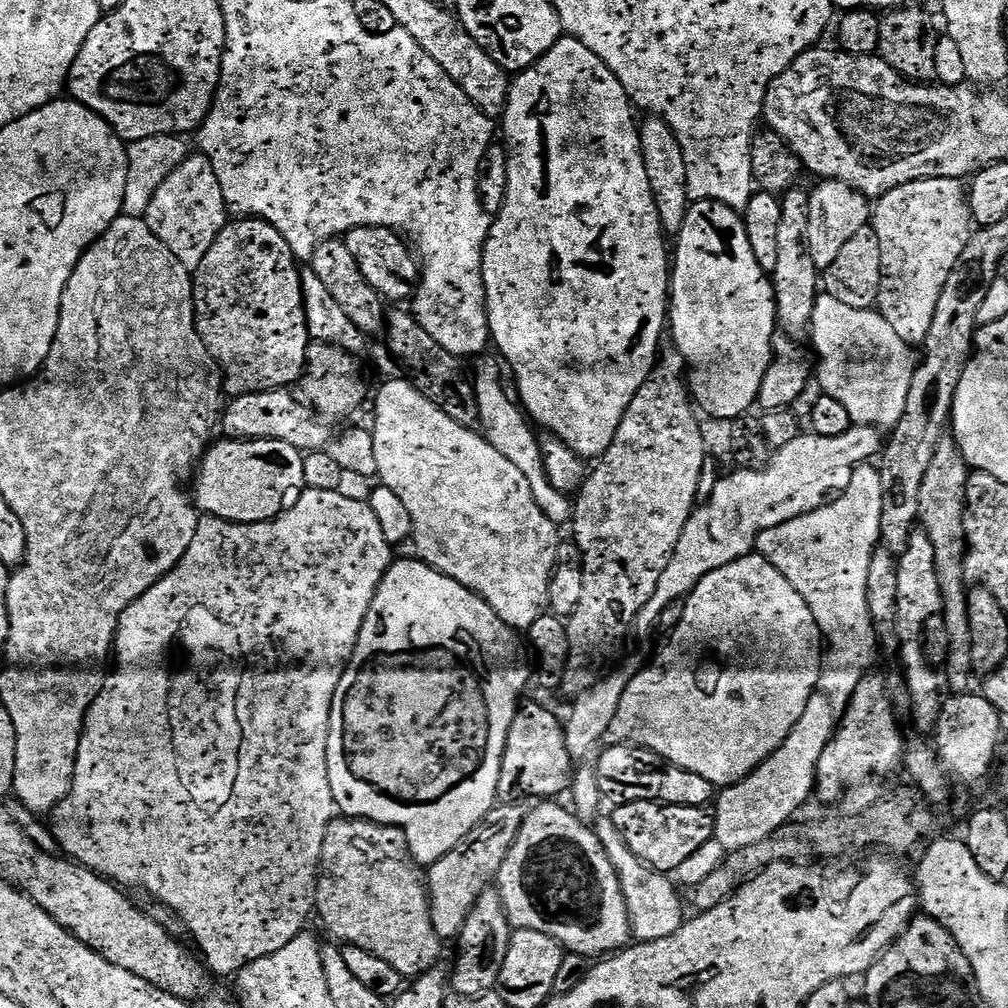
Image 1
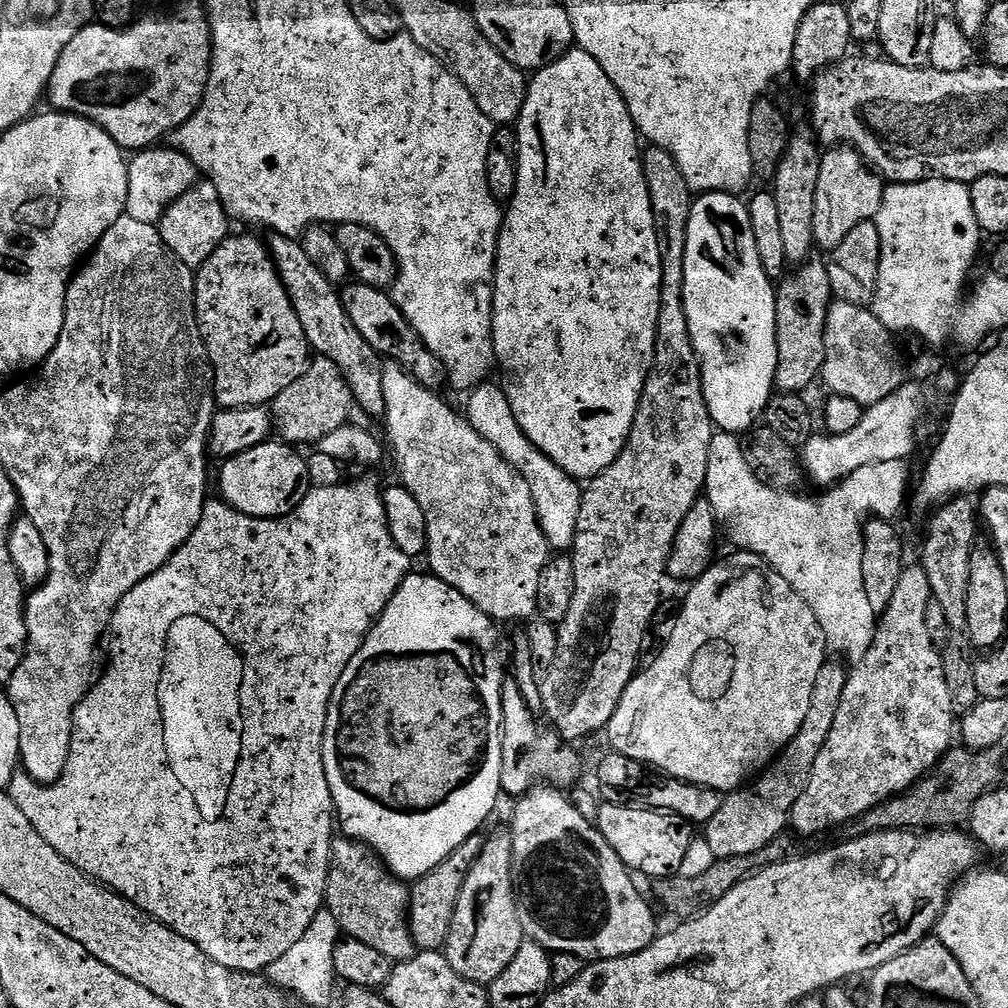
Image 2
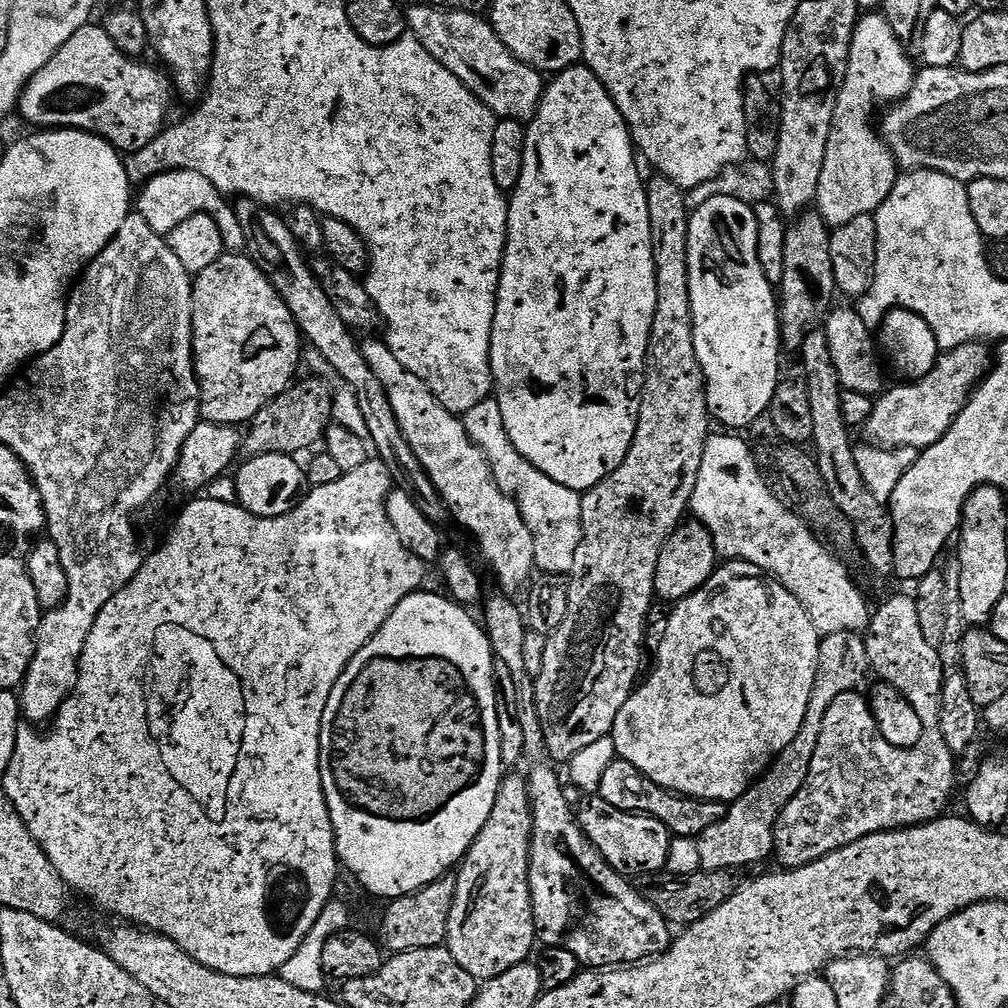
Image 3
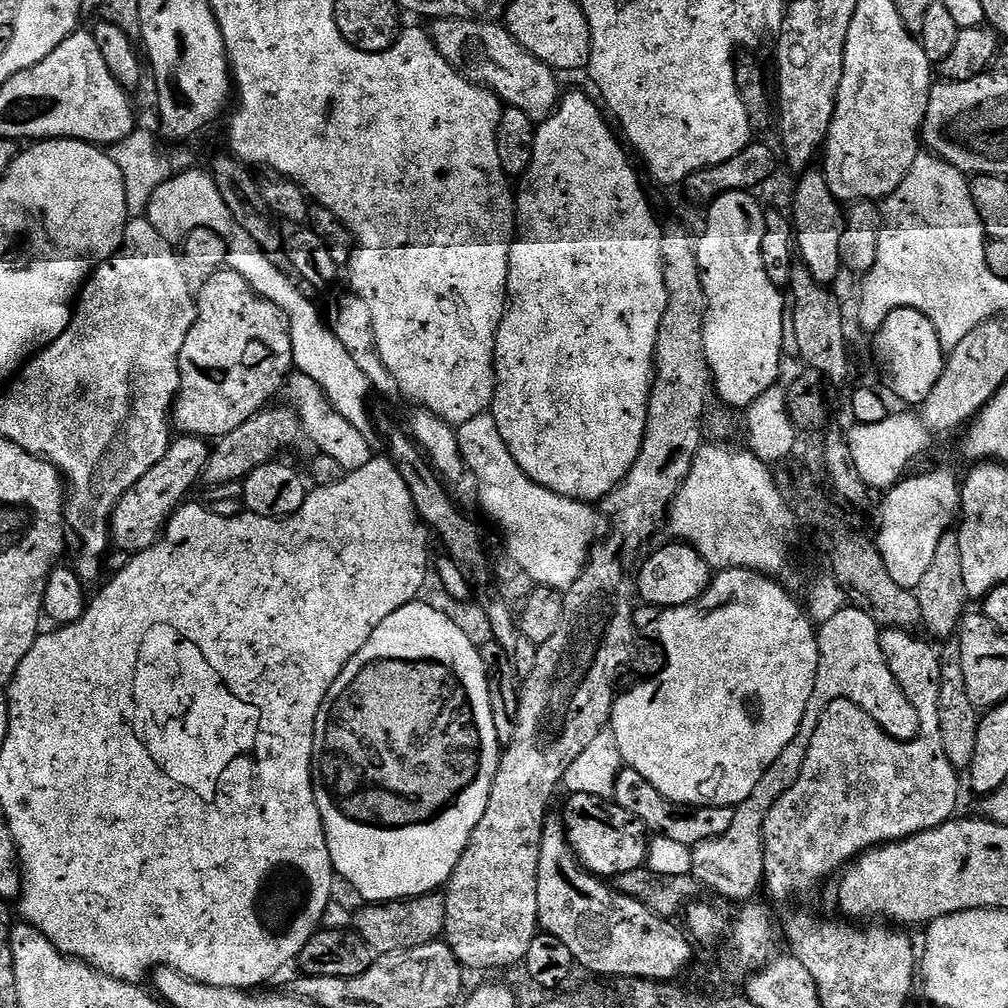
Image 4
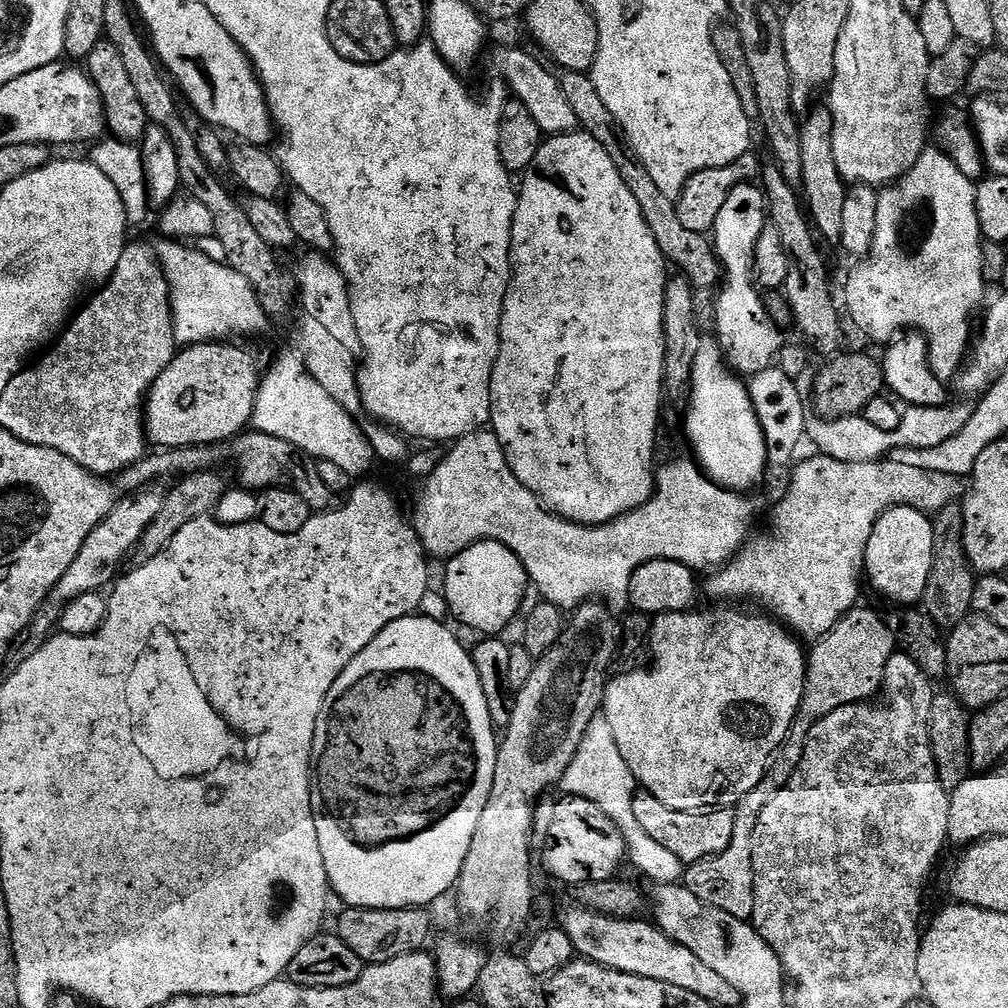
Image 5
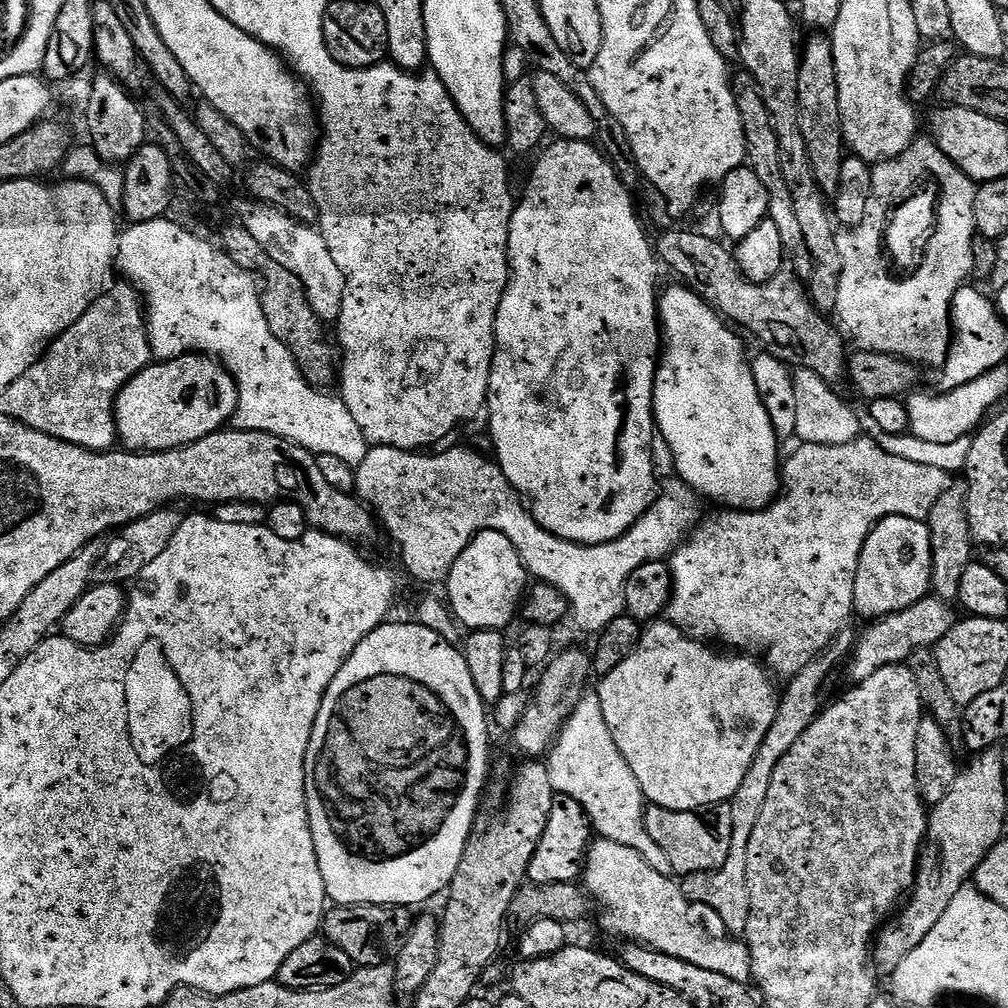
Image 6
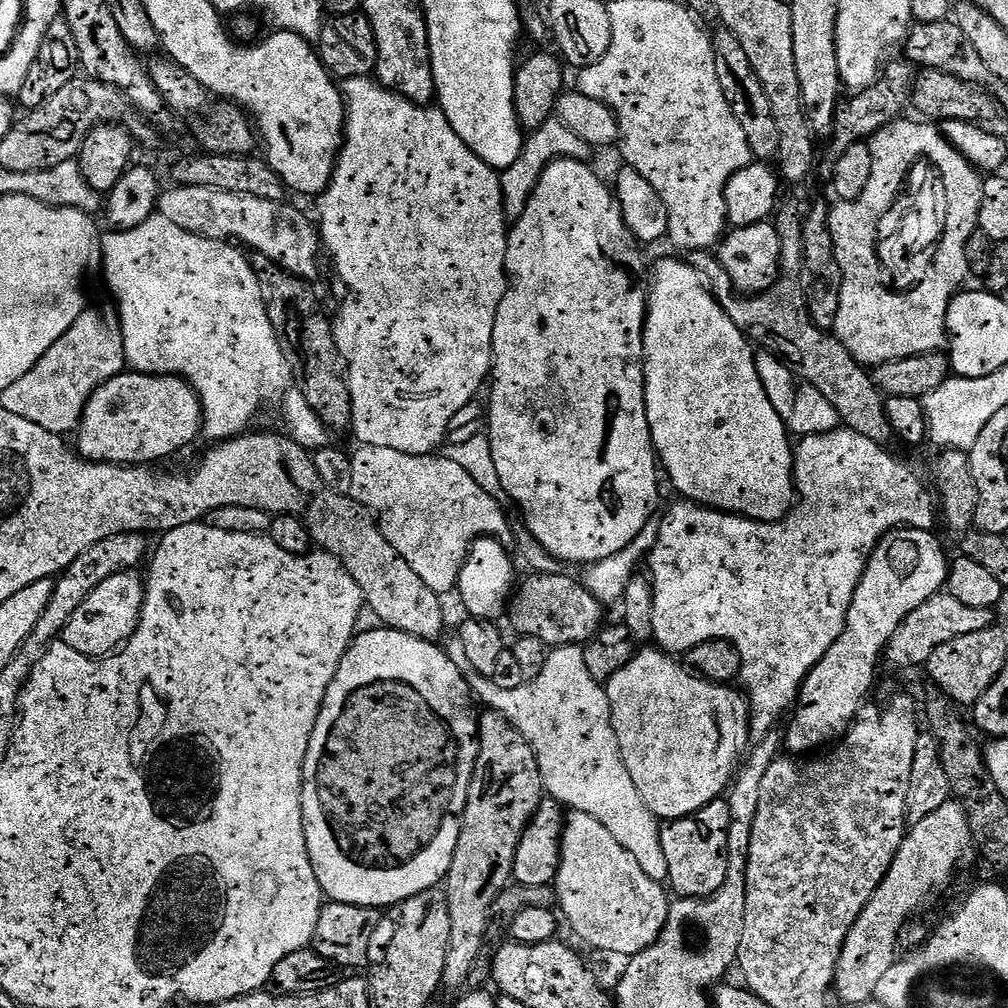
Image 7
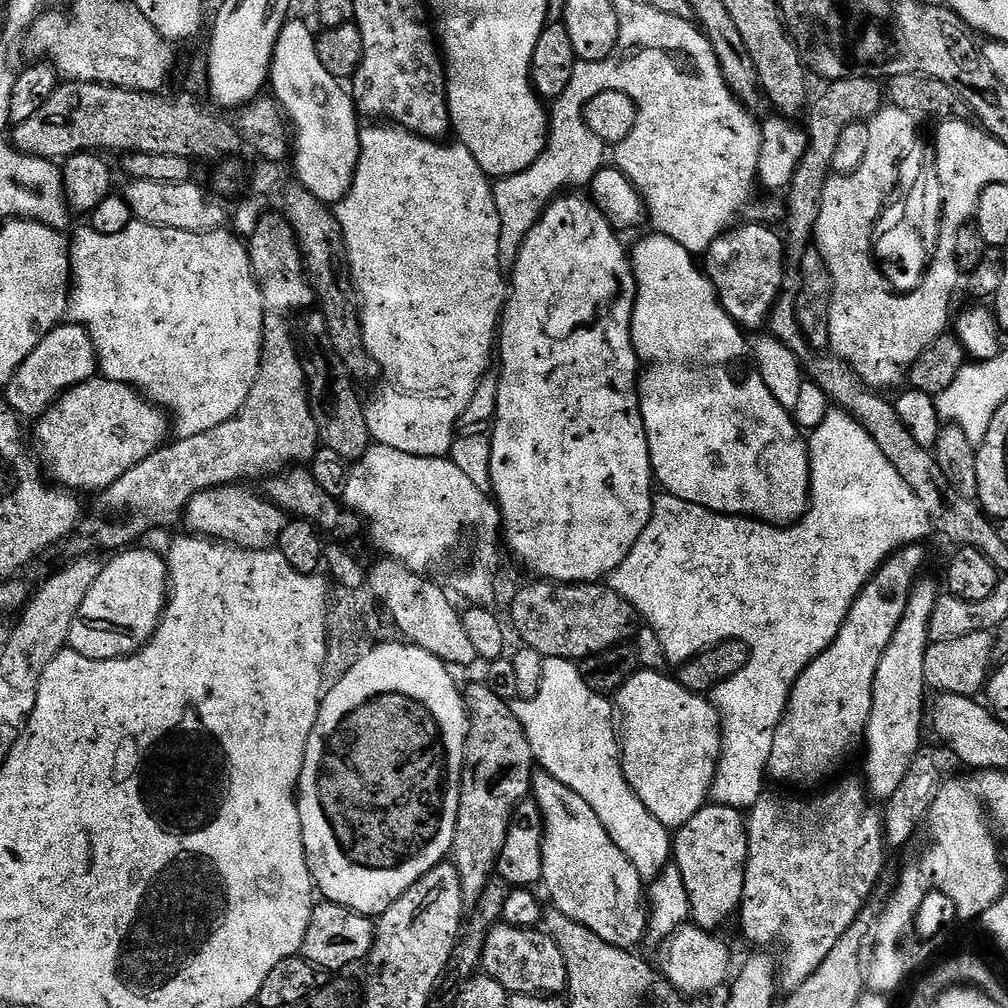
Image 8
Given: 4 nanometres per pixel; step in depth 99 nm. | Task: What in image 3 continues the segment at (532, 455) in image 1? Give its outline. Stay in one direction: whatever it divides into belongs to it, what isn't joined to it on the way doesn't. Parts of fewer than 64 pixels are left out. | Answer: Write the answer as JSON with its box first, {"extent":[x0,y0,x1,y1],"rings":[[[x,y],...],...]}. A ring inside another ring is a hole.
{"extent":[463,398,582,574],"rings":[[[489,398],[478,402],[478,406],[470,406],[470,410],[463,413],[464,429],[466,434],[480,447],[482,454],[490,462],[490,468],[494,474],[494,480],[507,496],[511,496],[520,508],[522,518],[530,530],[534,540],[534,558],[536,568],[544,574],[568,574],[574,566],[574,554],[578,550],[578,542],[582,538],[582,506],[581,497],[559,482],[554,482],[554,478],[548,478],[538,470],[538,466],[532,466],[522,458],[522,454],[514,448],[514,442],[510,442],[510,434],[506,432],[506,426],[502,422],[502,406],[494,398]]]}

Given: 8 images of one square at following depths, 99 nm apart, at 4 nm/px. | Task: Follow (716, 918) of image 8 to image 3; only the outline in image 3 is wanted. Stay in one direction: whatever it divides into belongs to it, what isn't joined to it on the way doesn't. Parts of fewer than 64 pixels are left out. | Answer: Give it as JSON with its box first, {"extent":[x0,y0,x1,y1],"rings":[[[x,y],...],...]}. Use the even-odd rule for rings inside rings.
{"extent":[598,758,728,838],"rings":[[[614,758],[610,766],[606,766],[606,774],[602,774],[602,782],[598,786],[598,795],[620,812],[658,818],[658,822],[669,828],[676,838],[699,838],[706,830],[710,830],[710,826],[714,826],[714,822],[722,822],[728,813],[728,804],[720,804],[716,800],[696,800],[692,796],[679,796],[676,792],[658,786],[658,782],[650,782],[650,778],[642,774],[642,770],[619,758]]]}

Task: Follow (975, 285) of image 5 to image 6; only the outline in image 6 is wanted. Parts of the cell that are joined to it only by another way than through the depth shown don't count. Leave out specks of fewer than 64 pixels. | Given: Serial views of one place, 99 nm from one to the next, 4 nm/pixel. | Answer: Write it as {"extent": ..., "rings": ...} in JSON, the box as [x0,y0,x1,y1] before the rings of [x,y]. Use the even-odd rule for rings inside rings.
{"extent":[838,161,977,369],"rings":[[[943,161],[938,173],[945,182],[946,202],[944,204],[944,216],[940,228],[945,237],[960,236],[953,244],[942,242],[938,246],[926,250],[922,254],[924,260],[920,269],[913,276],[905,280],[899,280],[888,272],[864,272],[868,268],[867,256],[871,252],[878,252],[880,247],[880,227],[874,222],[859,224],[856,228],[847,229],[848,244],[846,240],[846,303],[838,310],[838,324],[846,333],[847,339],[853,345],[862,346],[866,352],[884,352],[888,356],[903,356],[925,369],[943,369],[948,360],[948,351],[952,344],[952,326],[949,320],[952,303],[960,288],[969,283],[974,266],[974,250],[972,239],[977,236],[976,223],[974,222],[974,198],[976,197],[977,185],[972,180],[951,164]]]}

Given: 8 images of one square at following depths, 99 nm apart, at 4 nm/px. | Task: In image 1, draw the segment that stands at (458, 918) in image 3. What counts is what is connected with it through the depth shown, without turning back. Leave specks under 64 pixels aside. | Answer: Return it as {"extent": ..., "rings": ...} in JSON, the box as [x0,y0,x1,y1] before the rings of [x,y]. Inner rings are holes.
{"extent":[450,890,513,996],"rings":[[[495,890],[483,892],[478,902],[474,902],[474,910],[470,910],[470,918],[466,918],[466,926],[462,926],[454,944],[456,965],[450,968],[451,991],[460,996],[481,996],[493,991],[499,985],[502,962],[506,962],[506,950],[513,931],[500,893]]]}

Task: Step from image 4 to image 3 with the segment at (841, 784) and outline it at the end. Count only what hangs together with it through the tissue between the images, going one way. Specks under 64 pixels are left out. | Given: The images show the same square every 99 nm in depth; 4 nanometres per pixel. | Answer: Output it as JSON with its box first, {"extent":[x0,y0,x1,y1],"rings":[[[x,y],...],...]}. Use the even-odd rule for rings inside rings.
{"extent":[774,596,958,869],"rings":[[[892,596],[877,612],[875,609],[871,613],[870,631],[866,636],[868,666],[880,675],[883,683],[892,685],[908,699],[910,706],[914,706],[918,718],[924,723],[924,740],[913,748],[892,746],[880,733],[871,703],[865,697],[863,700],[859,691],[838,694],[822,718],[822,734],[818,734],[818,746],[814,746],[814,758],[810,758],[810,774],[802,790],[798,790],[798,794],[790,798],[786,810],[782,810],[774,829],[774,860],[780,863],[777,865],[781,869],[801,868],[810,862],[818,862],[818,858],[842,850],[842,846],[850,846],[850,842],[858,842],[858,838],[870,834],[892,832],[895,828],[915,828],[945,815],[947,808],[944,807],[956,788],[958,764],[946,746],[940,725],[944,667],[934,644],[932,648],[930,641],[916,640],[916,601],[908,596]]]}

